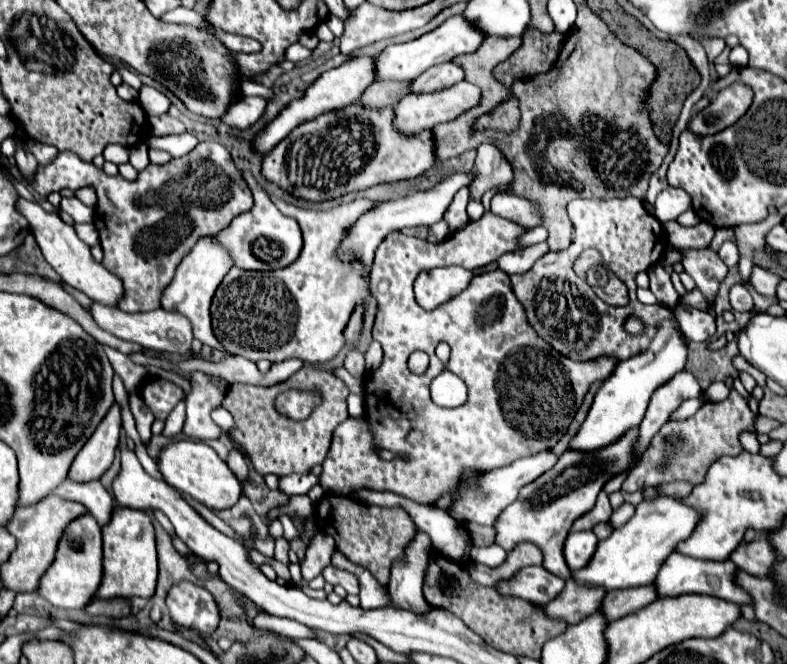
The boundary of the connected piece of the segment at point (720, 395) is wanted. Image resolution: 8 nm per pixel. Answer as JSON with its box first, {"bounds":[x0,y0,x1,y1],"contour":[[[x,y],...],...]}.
{"bounds":[704,381,730,401],"contour":[[[715,381],[708,389],[705,390],[704,396],[707,401],[723,401],[729,396],[730,388],[725,384],[725,382]]]}

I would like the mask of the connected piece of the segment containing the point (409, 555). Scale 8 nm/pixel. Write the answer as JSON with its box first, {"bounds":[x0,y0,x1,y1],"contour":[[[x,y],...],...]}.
{"bounds":[388,531,430,615],"contour":[[[420,531],[418,539],[412,541],[412,545],[408,545],[404,561],[392,567],[392,581],[388,585],[390,607],[410,611],[416,615],[426,615],[430,611],[430,605],[422,597],[424,563],[428,563],[426,561],[428,547],[430,539]]]}

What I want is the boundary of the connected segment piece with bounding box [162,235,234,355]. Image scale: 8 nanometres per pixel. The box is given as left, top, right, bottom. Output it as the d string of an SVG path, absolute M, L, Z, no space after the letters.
M216 235L200 237L198 243L192 247L192 251L178 265L174 281L162 293L162 307L164 309L176 309L184 317L188 317L192 327L194 327L194 337L198 341L202 341L202 345L210 345L214 349L220 349L224 355L230 355L230 353L224 351L224 347L218 343L218 339L216 339L216 335L212 331L212 325L210 325L210 301L212 301L218 285L222 283L224 275L232 269L232 265L234 265L234 261L232 261L228 249L224 245L220 245Z

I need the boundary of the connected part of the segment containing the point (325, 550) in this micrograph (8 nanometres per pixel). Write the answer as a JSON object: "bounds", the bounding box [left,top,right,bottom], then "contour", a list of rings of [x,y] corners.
{"bounds":[302,531,336,583],"contour":[[[318,531],[310,547],[306,549],[306,559],[302,563],[302,583],[308,583],[316,575],[320,575],[322,569],[330,563],[330,557],[334,551],[336,547],[332,543],[332,537]]]}

